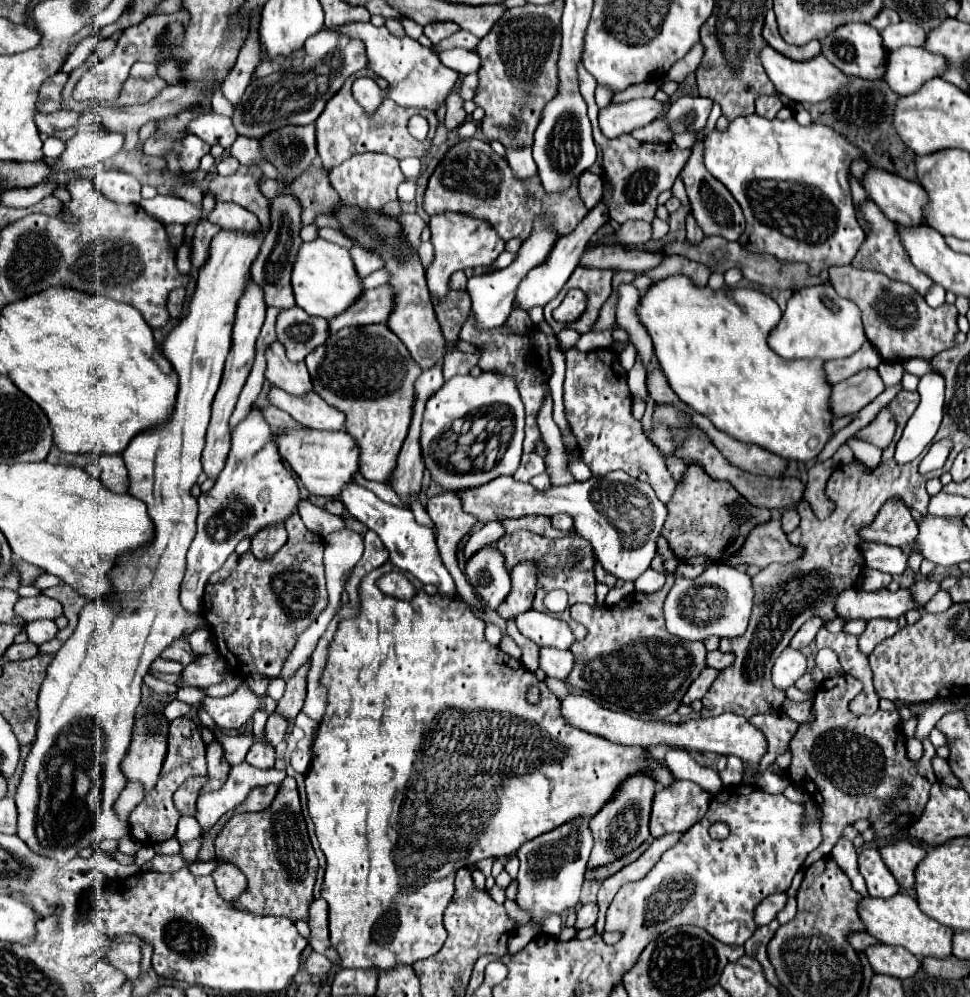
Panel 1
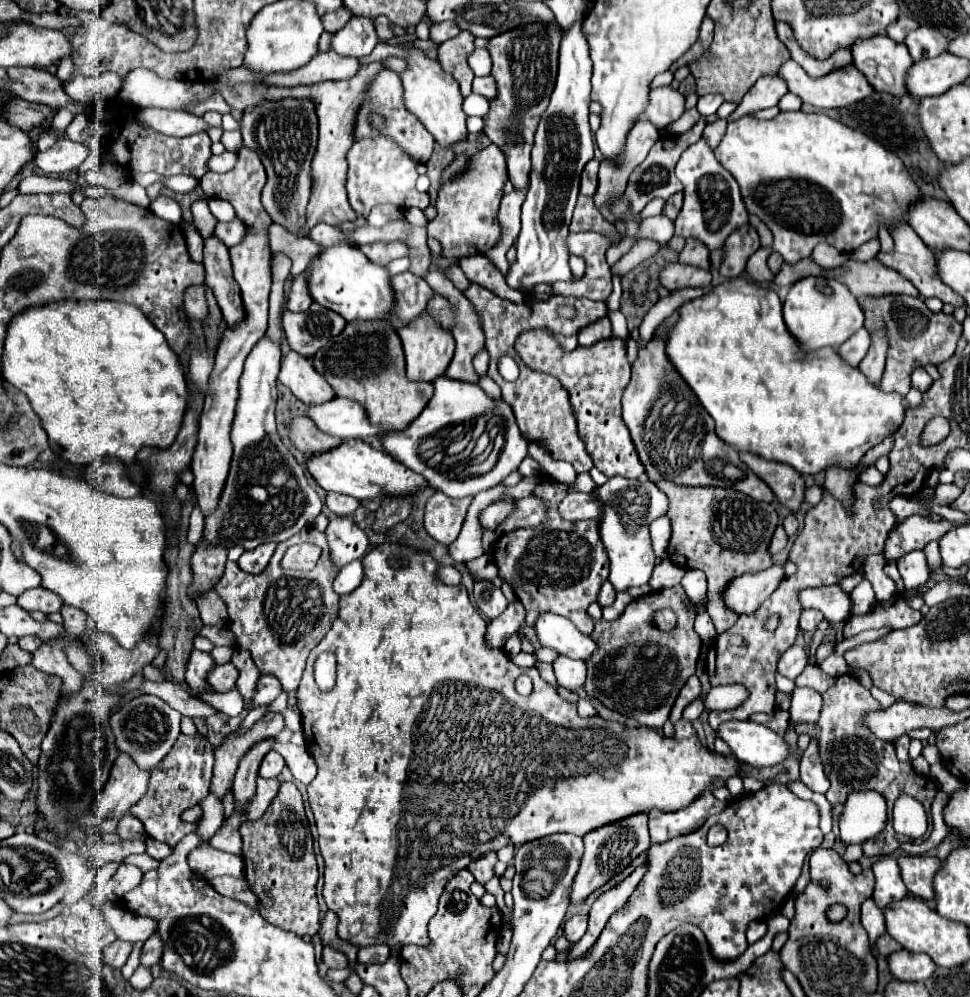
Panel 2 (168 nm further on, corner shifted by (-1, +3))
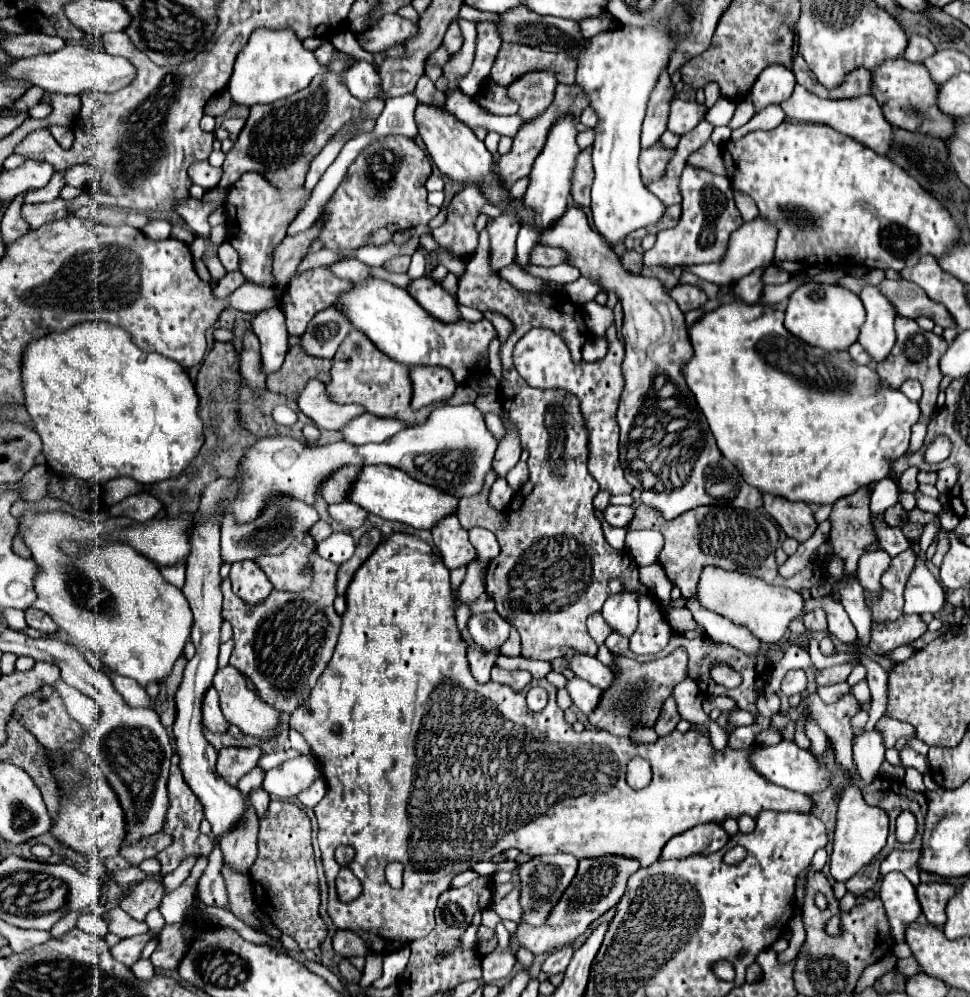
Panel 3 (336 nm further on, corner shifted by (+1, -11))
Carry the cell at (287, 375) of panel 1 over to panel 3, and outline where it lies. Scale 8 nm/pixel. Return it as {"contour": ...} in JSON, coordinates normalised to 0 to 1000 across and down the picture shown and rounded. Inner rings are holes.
{"contour":[[[320,381],[315,385],[315,389],[309,393],[307,409],[334,431],[351,431],[355,425],[377,413],[371,409],[371,405],[346,405],[330,381]]]}

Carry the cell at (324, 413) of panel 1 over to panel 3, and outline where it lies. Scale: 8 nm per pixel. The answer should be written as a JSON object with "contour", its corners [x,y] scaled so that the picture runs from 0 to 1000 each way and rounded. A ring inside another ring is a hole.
{"contour":[[[381,413],[365,419],[355,431],[353,439],[361,445],[379,445],[379,443],[396,443],[404,439],[408,433],[421,429],[421,425],[408,419],[390,419]]]}

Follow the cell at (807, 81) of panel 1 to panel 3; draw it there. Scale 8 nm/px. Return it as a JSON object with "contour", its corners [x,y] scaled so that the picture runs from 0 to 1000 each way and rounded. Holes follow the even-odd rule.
{"contour":[[[821,84],[816,96],[806,102],[806,110],[810,112],[812,118],[823,120],[823,122],[854,124],[860,130],[882,138],[885,142],[893,144],[895,148],[899,148],[905,154],[913,156],[920,148],[920,126],[909,116],[909,110],[901,96],[887,96],[887,98],[878,98],[878,100],[847,100],[841,94],[829,90],[825,84]]]}

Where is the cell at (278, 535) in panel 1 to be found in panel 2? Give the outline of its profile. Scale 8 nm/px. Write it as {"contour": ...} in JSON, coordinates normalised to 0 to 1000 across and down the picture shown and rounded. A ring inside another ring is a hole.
{"contour":[[[276,544],[274,548],[266,548],[266,550],[258,552],[258,554],[252,554],[247,558],[245,566],[256,576],[268,576],[276,568],[282,552],[285,552],[285,546],[282,544]]]}

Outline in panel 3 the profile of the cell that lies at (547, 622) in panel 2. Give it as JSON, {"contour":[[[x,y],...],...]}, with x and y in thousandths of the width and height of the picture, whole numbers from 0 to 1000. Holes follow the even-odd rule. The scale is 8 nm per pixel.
{"contour":[[[590,656],[590,658],[586,658],[586,662],[588,662],[588,668],[590,668],[590,674],[596,680],[616,688],[619,692],[627,692],[631,688],[631,682],[633,682],[631,672],[625,670],[621,664],[616,664],[612,658]]]}

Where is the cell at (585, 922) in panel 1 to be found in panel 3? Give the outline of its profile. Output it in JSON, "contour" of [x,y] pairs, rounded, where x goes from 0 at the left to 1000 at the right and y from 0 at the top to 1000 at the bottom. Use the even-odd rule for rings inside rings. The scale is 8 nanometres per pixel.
{"contour":[[[588,949],[569,955],[569,957],[561,963],[561,967],[559,967],[559,975],[563,977],[563,981],[567,981],[567,979],[571,979],[571,977],[579,977],[579,975],[584,973],[590,957],[592,957],[592,953],[590,953]]]}

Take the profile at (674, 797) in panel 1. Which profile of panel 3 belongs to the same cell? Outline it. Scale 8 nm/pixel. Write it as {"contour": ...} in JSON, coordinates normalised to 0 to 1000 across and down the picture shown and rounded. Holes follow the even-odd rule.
{"contour":[[[722,826],[695,839],[682,853],[682,861],[709,861],[718,857],[732,857],[746,851],[751,839],[742,826]]]}

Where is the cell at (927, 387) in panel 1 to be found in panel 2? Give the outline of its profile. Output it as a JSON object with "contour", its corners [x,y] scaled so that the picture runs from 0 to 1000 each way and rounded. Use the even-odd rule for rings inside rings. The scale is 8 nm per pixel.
{"contour":[[[944,369],[942,373],[940,373],[940,387],[942,389],[946,389],[946,391],[957,391],[959,387],[961,387],[961,377],[959,375],[955,375],[951,369]]]}

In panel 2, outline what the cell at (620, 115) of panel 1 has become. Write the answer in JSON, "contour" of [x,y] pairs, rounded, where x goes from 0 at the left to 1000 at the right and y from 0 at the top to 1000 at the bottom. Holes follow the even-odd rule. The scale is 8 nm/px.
{"contour":[[[687,86],[687,88],[670,90],[668,106],[664,114],[658,116],[658,120],[668,120],[680,130],[691,122],[699,120],[703,112],[705,112],[705,96],[699,90],[693,90],[691,86]]]}

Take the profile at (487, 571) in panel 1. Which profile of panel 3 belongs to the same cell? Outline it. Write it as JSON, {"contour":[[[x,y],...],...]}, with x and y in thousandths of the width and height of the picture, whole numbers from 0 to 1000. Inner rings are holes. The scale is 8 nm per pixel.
{"contour":[[[511,614],[487,618],[482,624],[482,632],[485,632],[487,642],[499,654],[513,652],[526,638],[526,626],[522,622],[518,622]]]}

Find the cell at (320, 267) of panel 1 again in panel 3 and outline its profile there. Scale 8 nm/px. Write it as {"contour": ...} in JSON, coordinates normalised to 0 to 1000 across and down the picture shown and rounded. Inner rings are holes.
{"contour":[[[392,279],[365,285],[351,297],[348,307],[357,313],[363,327],[373,331],[404,361],[419,367],[462,369],[472,385],[478,385],[495,371],[495,365],[503,359],[503,347],[511,339],[511,331],[501,319],[495,323],[472,321],[458,325],[445,319],[419,289],[410,289]]]}

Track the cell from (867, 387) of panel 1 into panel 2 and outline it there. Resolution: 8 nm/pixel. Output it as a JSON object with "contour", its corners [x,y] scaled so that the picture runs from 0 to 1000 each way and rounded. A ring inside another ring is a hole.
{"contour":[[[901,333],[899,335],[899,347],[893,355],[893,359],[887,363],[887,371],[889,375],[893,375],[893,379],[897,379],[897,383],[901,383],[905,387],[905,383],[909,381],[909,373],[911,373],[911,363],[913,363],[913,351],[915,351],[915,341],[913,335],[909,333]]]}

